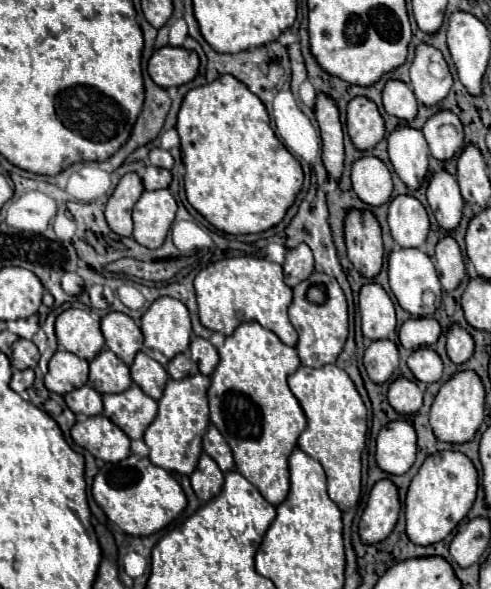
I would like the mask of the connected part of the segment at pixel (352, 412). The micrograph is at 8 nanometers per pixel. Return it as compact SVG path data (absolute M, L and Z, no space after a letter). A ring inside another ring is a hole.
M299 365L299 369L287 377L287 383L307 417L307 427L299 435L297 445L309 457L317 459L323 465L325 475L327 475L329 497L341 507L355 507L359 501L359 495L361 495L361 451L365 447L365 435L367 435L367 409L357 393L353 381L337 365L323 365L319 369Z

